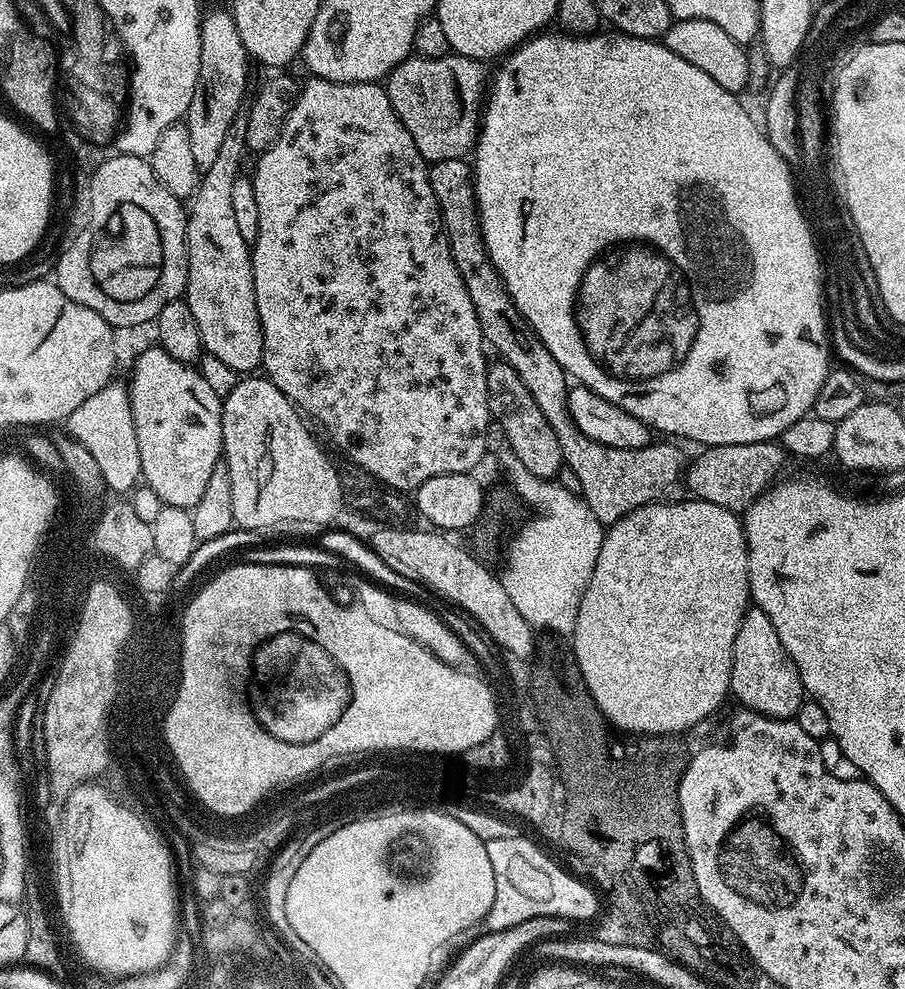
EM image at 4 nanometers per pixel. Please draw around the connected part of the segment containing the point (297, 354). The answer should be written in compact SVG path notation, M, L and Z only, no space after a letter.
M308 78L308 81L306 81L306 82L305 82L305 81L303 81L303 84L302 84L302 87L301 87L301 90L300 90L300 92L299 92L299 93L298 93L298 95L297 95L297 96L296 96L296 101L295 101L295 102L294 102L294 106L293 106L293 107L292 107L292 109L291 109L291 110L290 110L290 114L289 114L289 115L288 115L288 117L287 117L287 118L286 118L286 122L285 122L285 123L284 123L284 125L283 125L283 126L282 126L282 130L281 130L281 131L280 131L280 136L279 136L279 137L278 137L278 138L277 138L277 140L276 140L276 141L275 141L275 142L274 142L274 146L270 146L270 147L269 147L269 148L268 148L268 149L267 149L267 150L266 150L266 151L265 151L265 152L262 152L262 153L259 153L259 156L258 156L258 159L257 159L257 160L260 160L260 161L258 161L258 162L257 162L257 164L256 164L256 173L254 173L254 174L253 174L253 173L251 173L251 176L250 176L250 179L251 179L251 181L252 181L252 185L253 185L253 186L254 186L254 198L255 198L255 200L257 200L257 201L258 201L258 234L257 234L257 235L256 235L256 242L255 242L255 244L253 244L253 245L251 245L251 248L250 248L250 251L251 251L251 253L252 253L252 277L253 277L253 278L254 278L254 294L255 294L255 295L256 295L256 305L257 305L257 306L258 306L258 318L259 318L259 319L260 319L260 329L261 329L261 330L262 330L262 334L263 334L263 335L264 335L264 359L263 359L263 361L262 361L262 368L263 368L263 371L264 371L264 372L265 372L265 373L266 373L266 375L267 375L267 377L268 377L268 379L270 379L270 380L272 380L272 381L273 381L273 382L274 382L274 386L278 386L278 390L282 390L282 394L286 394L286 395L287 395L287 396L288 396L288 399L289 399L289 400L291 400L291 401L292 401L292 403L293 403L293 404L295 404L295 405L296 405L296 407L297 407L297 408L299 408L299 409L300 409L300 411L301 411L301 413L304 413L304 414L307 414L307 415L308 415L308 416L309 416L309 417L311 417L311 416L310 416L310 415L312 415L312 416L313 416L313 418L314 418L314 419L316 419L316 420L317 420L317 422L318 422L318 423L320 423L320 424L321 424L321 426L322 426L322 427L324 427L324 428L325 428L325 430L326 430L326 431L328 431L328 432L329 432L329 434L330 434L330 435L332 435L332 440L333 440L333 442L334 442L334 443L336 443L336 444L337 444L337 446L338 446L338 447L340 447L340 448L341 448L341 450L342 450L342 451L344 451L344 452L345 452L345 454L346 454L346 455L348 455L348 457L347 457L347 459L348 459L348 460L349 460L349 461L351 461L351 463L353 463L353 464L357 464L357 466L359 466L359 467L362 467L362 468L364 468L364 469L366 469L366 470L367 470L367 471L369 471L369 472L370 472L370 474L372 474L372 475L374 475L374 476L376 476L376 477L377 477L377 479L379 479L379 480L380 480L380 482L381 482L381 483L382 483L382 485L384 485L384 486L387 486L387 487L388 487L388 488L389 488L389 489L392 489L392 490L399 490L399 491L400 491L400 492L401 492L401 493L404 493L404 494L407 494L407 493L406 493L406 492L408 492L408 493L411 493L411 492L412 492L412 491L413 491L413 490L415 490L415 489L416 489L416 488L417 488L417 487L418 487L418 486L422 486L422 482L426 482L426 478L434 478L434 477L435 477L435 476L441 476L441 475L442 475L442 474L458 474L458 473L459 473L459 472L467 472L467 473L471 473L471 472L472 472L472 471L473 471L473 470L476 470L476 469L472 469L472 468L476 468L476 467L478 467L478 466L479 466L479 464L480 464L480 459L482 459L482 458L483 458L483 456L484 456L484 451L486 451L486 450L487 450L487 448L488 448L488 424L489 424L489 425L490 425L490 413L489 413L489 410L488 410L488 366L489 366L489 363L490 363L490 360L489 360L489 357L488 357L488 358L486 358L486 357L484 357L484 348L485 348L485 349L486 349L486 341L485 341L485 338L484 338L484 332L483 332L483 331L482 331L482 329L480 329L480 323L479 323L479 322L478 322L478 314L477 314L477 313L476 313L476 311L475 311L475 310L474 310L474 302L470 302L470 290L466 290L466 282L462 282L462 274L458 274L458 266L457 266L457 265L456 265L456 263L455 263L455 262L454 262L454 258L453 258L453 257L452 257L452 251L451 251L451 250L450 250L450 246L449 246L449 245L448 245L448 238L447 238L447 236L445 236L445 235L444 235L444 233L443 233L443 231L442 231L442 225L441 225L441 222L440 222L440 207L439 207L439 206L438 206L438 202L437 202L437 201L436 201L436 195L435 195L435 194L434 194L434 190L433 190L433 189L432 189L432 187L431 187L431 186L430 186L430 178L429 178L429 177L428 177L428 170L429 170L429 167L430 167L430 165L429 165L429 163L428 163L428 161L427 161L427 160L424 160L424 159L423 159L423 158L422 158L422 154L418 154L418 146L414 146L414 138L410 138L410 130L406 130L406 126L402 126L402 122L401 122L401 121L400 121L400 119L399 119L399 118L398 118L398 114L397 114L397 113L396 113L396 111L395 111L395 110L394 110L394 106L392 106L392 105L391 105L391 102L390 102L390 98L389 98L389 97L388 97L388 96L387 96L387 90L386 90L386 88L385 88L385 85L384 85L384 84L383 84L383 83L380 83L380 82L373 82L373 83L371 83L371 84L351 84L351 83L350 83L350 82L330 82L330 81L329 81L329 80L322 80L322 79L319 79L319 78Z

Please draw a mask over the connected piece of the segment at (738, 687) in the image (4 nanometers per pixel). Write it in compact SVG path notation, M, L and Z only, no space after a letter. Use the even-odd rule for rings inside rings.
M752 606L745 612L742 622L738 626L738 635L734 638L734 658L732 659L732 686L730 689L733 697L737 696L751 710L761 716L769 716L775 720L791 720L796 711L806 699L806 693L796 664L786 654L782 646L782 638L778 638L778 630L774 630L774 622L766 616L761 608Z

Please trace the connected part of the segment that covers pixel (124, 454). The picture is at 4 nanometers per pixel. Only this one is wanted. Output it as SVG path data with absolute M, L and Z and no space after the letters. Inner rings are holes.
M113 382L106 385L102 390L98 390L96 394L90 394L90 398L86 398L86 402L82 402L82 406L78 406L78 410L74 410L68 415L66 427L72 431L69 432L71 439L77 440L82 446L86 446L86 450L90 450L90 454L94 454L94 462L98 462L100 477L103 478L109 489L112 487L116 492L128 494L137 487L142 476L140 451L138 450L134 418L132 417L132 398L129 389L125 385L123 388L119 382Z

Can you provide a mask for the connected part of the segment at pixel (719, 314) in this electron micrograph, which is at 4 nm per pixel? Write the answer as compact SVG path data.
M556 30L556 33L554 33L554 34L553 34L553 36L544 36L544 35L548 35L548 34L537 34L537 35L535 35L535 36L533 36L533 37L532 37L532 39L531 39L531 40L526 40L526 41L524 41L524 43L523 43L523 44L521 44L521 45L520 45L520 47L518 47L518 48L513 48L513 49L512 49L512 51L511 51L511 52L509 52L509 53L507 53L507 55L505 55L505 56L504 56L504 57L503 57L503 59L501 59L501 60L500 60L500 61L499 61L499 64L498 64L498 67L497 67L497 68L496 68L496 69L495 69L495 72L494 72L494 75L495 75L495 76L497 76L497 77L498 77L498 79L499 79L499 80L500 80L500 86L502 86L502 84L504 84L504 82L506 82L506 72L508 72L508 88L500 88L500 104L492 104L492 103L490 103L490 102L489 102L489 100L487 100L487 99L485 99L485 100L484 100L484 102L483 102L483 107L482 107L482 119L481 119L481 122L480 122L480 135L479 135L479 136L477 136L477 137L476 137L476 142L475 142L475 145L474 145L474 157L475 157L475 156L476 156L476 160L475 160L475 159L474 159L474 167L473 167L473 169L472 169L472 182L473 182L473 185L474 185L474 187L475 187L475 190L476 190L476 212L477 212L477 213L478 213L478 214L479 214L479 215L480 215L480 233L481 233L481 234L482 234L482 238L483 238L483 239L484 239L484 245L485 245L485 246L486 246L486 250L487 250L487 251L488 251L488 256L489 256L489 257L490 257L490 259L491 259L491 260L492 260L492 265L493 265L493 266L494 266L494 267L495 267L495 268L496 268L496 269L497 269L497 270L498 270L498 274L499 274L499 275L500 275L500 277L501 277L501 278L502 278L502 282L503 282L503 283L504 283L504 288L505 288L505 289L506 289L506 291L507 291L507 292L508 292L508 293L509 293L509 294L510 294L510 298L511 298L511 299L512 299L512 302L513 302L513 304L515 304L515 305L516 305L516 308L517 308L517 309L518 309L518 311L520 311L520 312L521 312L521 314L523 314L523 315L524 315L524 318L525 318L525 320L527 320L527 321L528 321L528 324L529 324L529 326L530 326L530 327L532 327L532 331L533 331L533 332L535 332L535 334L536 334L536 336L537 336L537 337L538 337L538 339L539 339L539 340L541 340L541 342L542 342L542 343L544 343L544 345L546 345L546 346L547 346L547 347L548 347L548 349L549 349L549 350L550 350L550 354L554 354L554 358L555 358L555 359L556 359L556 360L557 360L557 362L558 362L558 363L560 363L560 365L561 365L561 366L562 366L562 367L564 367L564 371L565 371L565 372L567 372L567 373L568 373L568 375L569 375L569 377L571 377L571 379L572 379L572 380L573 380L573 381L575 381L575 383L576 383L576 384L577 384L577 385L580 385L580 386L583 386L583 387L586 387L586 388L591 388L591 390L592 390L592 392L594 392L594 393L596 393L596 394L598 394L598 395L599 395L599 396L602 396L602 397L604 397L604 398L606 398L606 400L607 400L607 401L608 401L608 402L614 402L614 406L618 406L618 407L619 407L619 408L621 408L621 409L622 409L622 410L626 410L626 412L627 412L627 413L628 413L628 414L634 414L634 416L635 416L635 417L636 417L636 418L638 418L638 419L639 419L639 420L641 420L641 421L642 421L642 422L646 422L646 423L647 423L647 424L648 424L648 427L649 427L649 428L651 428L651 429L653 429L653 430L655 430L655 431L656 431L656 432L657 432L657 433L660 433L660 432L665 432L665 434L666 434L666 435L668 435L668 436L665 436L665 437L668 437L668 438L676 438L676 437L672 437L672 436L681 436L681 438L682 438L682 439L684 439L684 440L693 440L693 442L694 442L694 443L696 443L696 444L700 444L700 445L699 445L699 446L715 446L715 445L718 445L718 444L762 444L762 443L765 443L765 442L772 442L772 441L775 441L775 440L776 440L776 439L777 439L777 438L779 438L779 436L780 436L780 435L782 435L782 434L783 434L783 432L784 432L784 431L785 431L785 430L786 430L786 426L794 426L794 422L798 422L798 418L802 418L802 417L803 417L803 416L807 416L807 415L809 415L809 413L811 413L811 412L812 412L812 407L813 407L813 406L814 406L814 402L815 402L815 401L816 401L816 399L817 399L817 398L818 398L818 390L822 390L822 382L826 382L826 378L827 378L827 377L828 377L828 374L829 374L829 371L830 371L830 363L829 363L829 364L828 364L828 340L829 340L829 341L830 341L830 324L829 324L829 321L828 321L828 320L827 320L827 319L826 319L826 303L825 303L825 292L824 292L824 289L822 289L822 288L821 288L821 287L816 287L816 286L815 286L815 285L814 285L814 281L815 281L815 279L816 279L816 274L817 274L817 272L818 272L818 267L817 267L817 260L816 260L816 255L815 255L815 254L814 254L814 253L813 253L813 247L812 247L812 244L811 244L811 243L809 243L809 236L808 236L808 232L805 232L805 229L804 229L804 224L803 224L803 223L801 223L801 222L799 222L799 221L798 221L798 219L794 219L794 218L792 218L792 217L791 217L791 216L790 216L790 213L791 213L791 212L793 212L793 210L794 210L794 209L795 209L795 205L794 205L794 204L793 204L793 200L792 200L792 195L794 195L794 193L795 193L795 192L789 192L789 193L786 193L786 186L784 186L784 184L780 184L780 172L778 172L778 180L772 180L772 160L738 160L738 148L734 148L734 144L724 144L724 130L708 130L708 126L692 126L692 104L733 104L733 102L735 102L735 100L736 100L736 99L737 99L737 97L736 97L736 96L735 96L735 95L733 95L733 93L731 93L731 92L727 92L727 91L726 91L726 90L722 90L722 86L718 86L718 82L714 82L714 78L710 78L710 74L706 74L706 73L705 73L705 72L703 72L703 70L698 70L698 66L690 66L690 62L686 62L686 61L684 61L684 60L683 60L683 58L678 58L678 54L674 54L674 50L670 50L670 49L669 49L669 48L668 48L668 47L667 47L667 46L666 46L666 45L664 45L664 43L663 43L663 42L661 42L661 41L660 41L660 40L659 40L659 39L654 39L654 40L643 40L643 39L642 39L642 38L638 38L638 37L637 37L637 36L628 36L628 35L627 35L627 34L626 34L626 33L625 33L625 32L618 32L618 31L615 31L615 30L607 30L607 31L608 31L608 32L604 32L604 31L605 31L605 30L600 30L600 31L597 31L597 32L596 32L596 33L595 33L595 34L565 34L565 33L564 33L564 32L563 32L563 31L560 31L560 30Z

